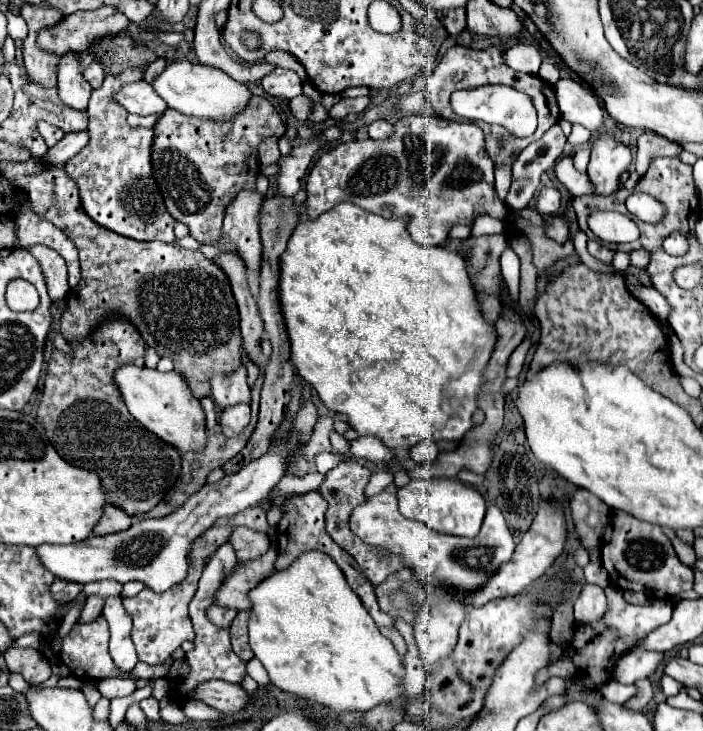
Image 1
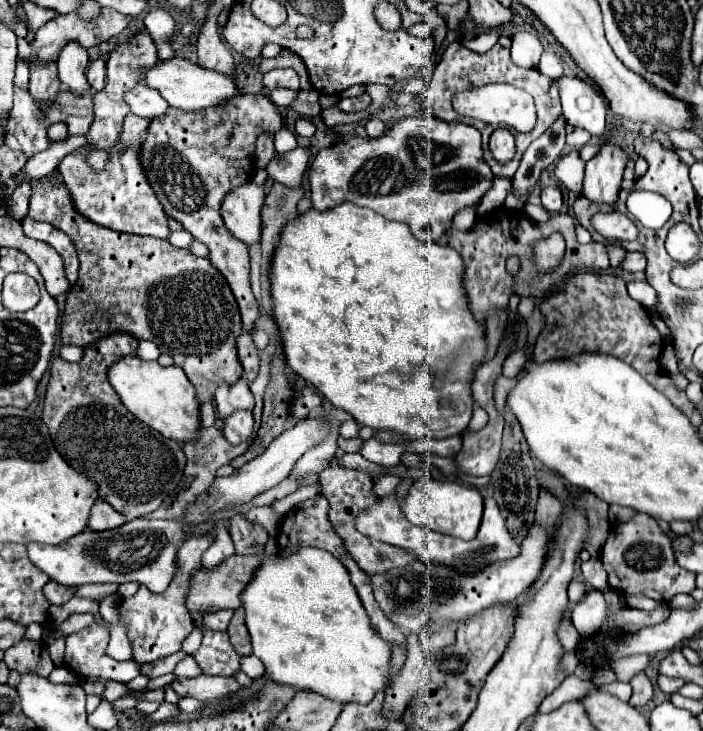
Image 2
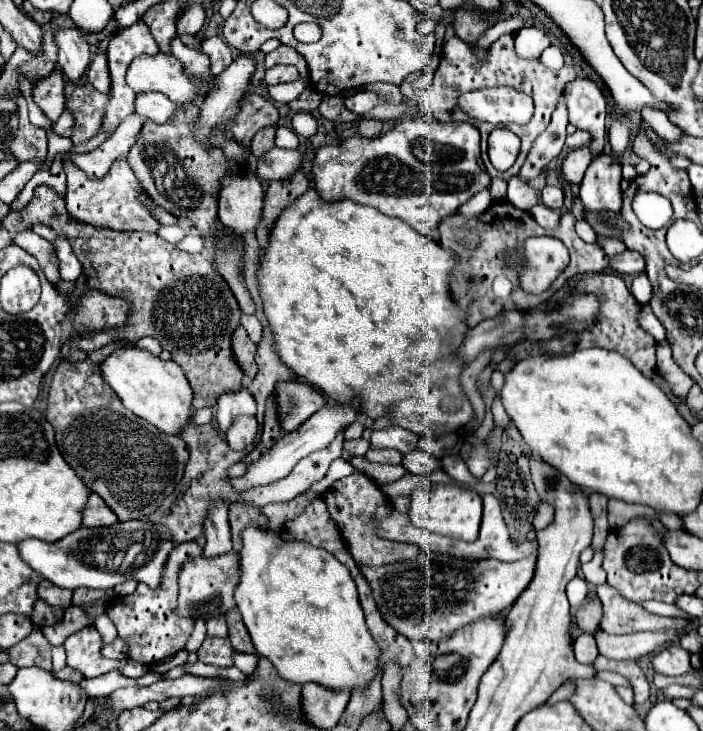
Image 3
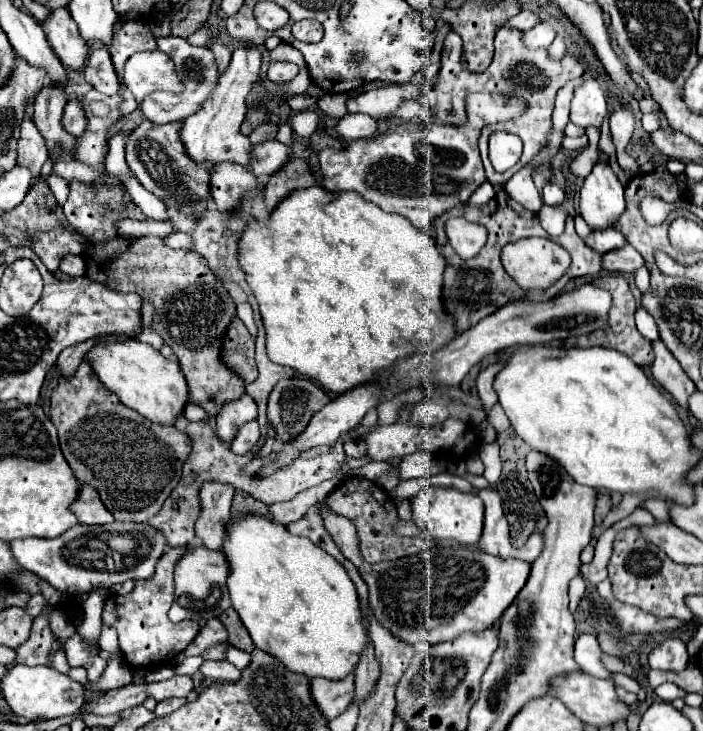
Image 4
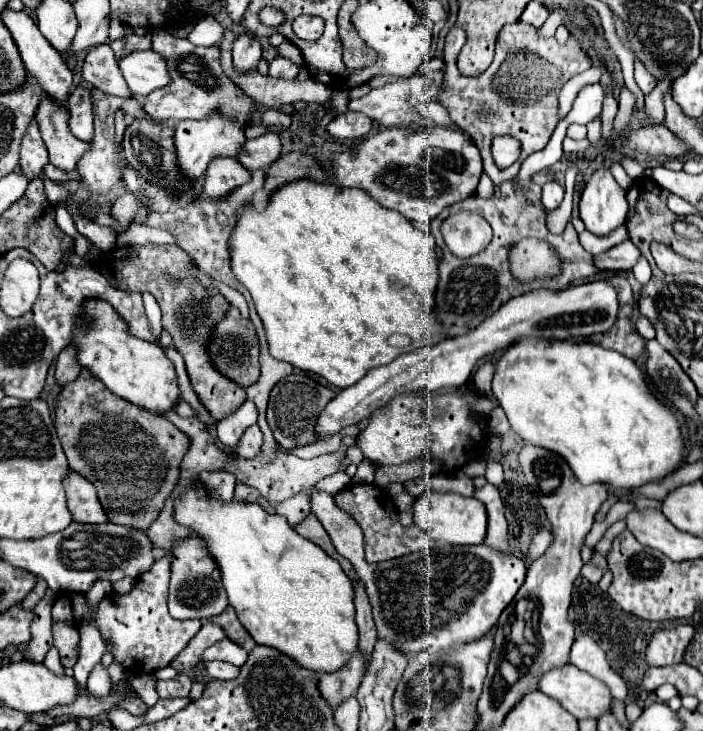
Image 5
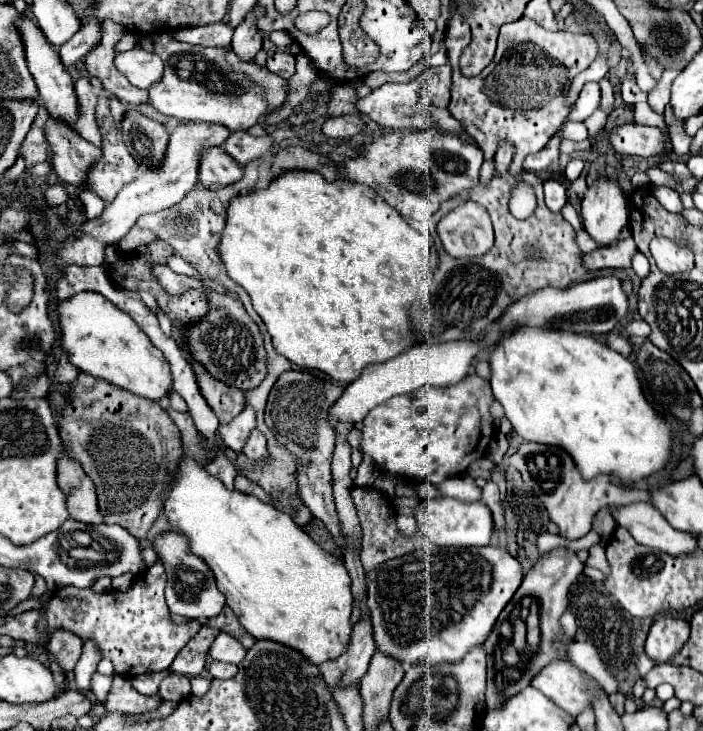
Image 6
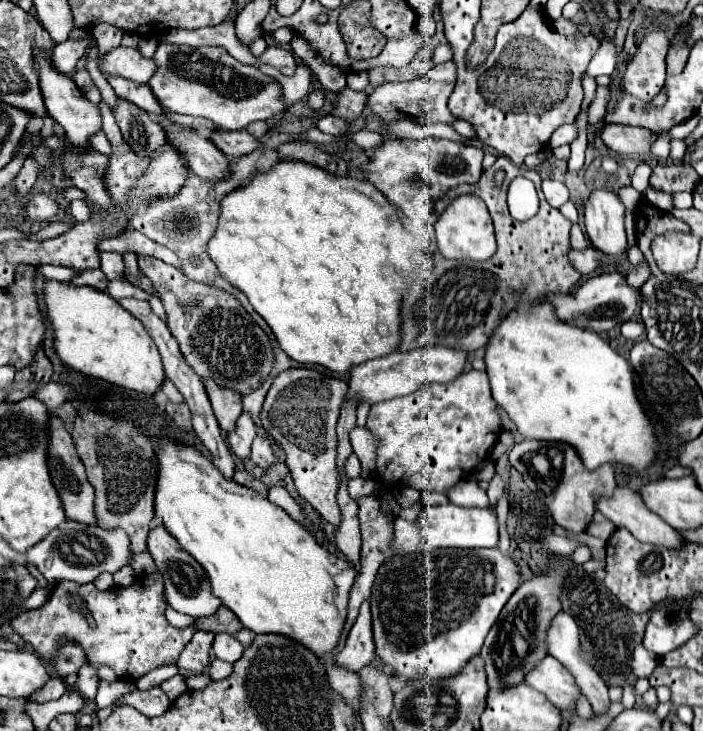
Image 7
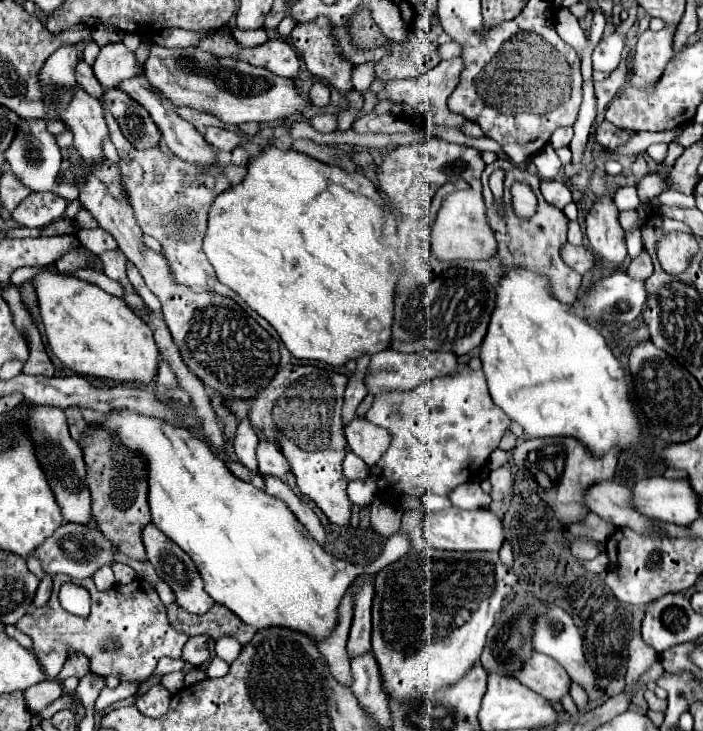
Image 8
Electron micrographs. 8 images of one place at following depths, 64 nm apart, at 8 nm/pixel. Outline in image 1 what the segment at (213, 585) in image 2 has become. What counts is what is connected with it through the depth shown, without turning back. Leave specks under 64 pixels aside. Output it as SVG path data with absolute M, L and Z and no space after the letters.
M270 548L260 560L252 560L252 564L236 564L232 576L228 576L218 590L216 604L236 608L236 610L250 610L252 602L248 598L248 592L254 590L264 576L272 576L276 562L276 552Z

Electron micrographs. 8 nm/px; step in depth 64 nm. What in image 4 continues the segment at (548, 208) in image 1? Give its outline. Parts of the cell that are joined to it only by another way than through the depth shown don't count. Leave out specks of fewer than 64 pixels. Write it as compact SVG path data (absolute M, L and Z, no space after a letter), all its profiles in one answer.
M548 182L548 184L544 186L544 190L542 190L542 200L544 200L544 204L548 204L548 206L560 206L560 204L564 202L564 190L562 190L558 184Z

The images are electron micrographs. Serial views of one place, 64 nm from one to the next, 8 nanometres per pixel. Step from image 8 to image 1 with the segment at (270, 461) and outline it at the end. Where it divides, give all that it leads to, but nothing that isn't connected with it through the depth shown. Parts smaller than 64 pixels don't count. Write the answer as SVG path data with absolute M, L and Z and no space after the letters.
M236 404L236 406L230 406L220 412L220 426L226 436L240 434L248 422L250 422L250 406L248 404Z

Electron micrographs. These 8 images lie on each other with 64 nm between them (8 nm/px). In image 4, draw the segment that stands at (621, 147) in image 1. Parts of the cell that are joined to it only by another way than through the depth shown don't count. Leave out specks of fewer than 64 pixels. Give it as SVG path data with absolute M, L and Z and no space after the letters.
M596 162L582 184L580 214L592 230L604 230L624 212L624 186L608 162Z

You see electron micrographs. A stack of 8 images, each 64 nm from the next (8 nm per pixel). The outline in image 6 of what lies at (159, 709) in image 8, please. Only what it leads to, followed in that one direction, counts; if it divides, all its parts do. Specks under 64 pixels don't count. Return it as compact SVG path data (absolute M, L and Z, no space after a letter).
M116 674L114 676L114 684L112 684L112 690L108 694L108 700L106 700L106 710L110 712L130 712L130 714L144 714L148 710L154 710L158 708L160 704L160 696L142 696L140 692L136 692L130 684L128 684L128 678L126 676L120 676Z

